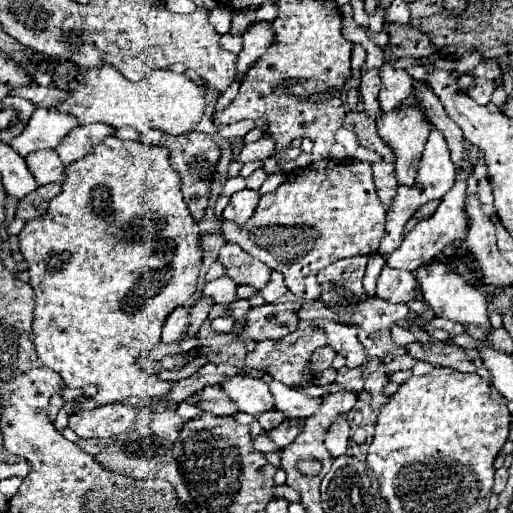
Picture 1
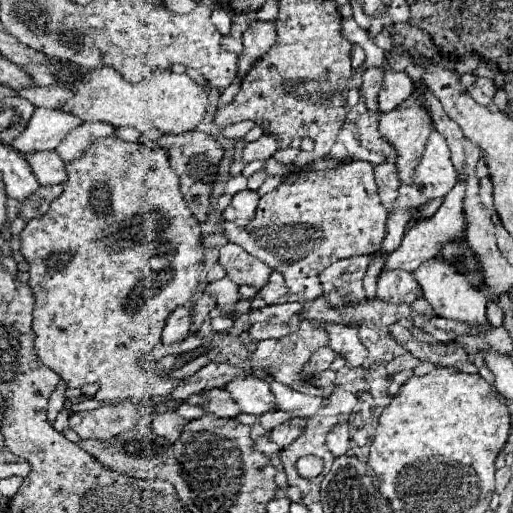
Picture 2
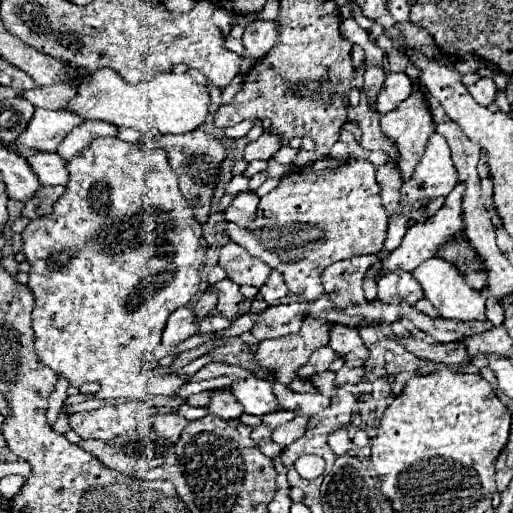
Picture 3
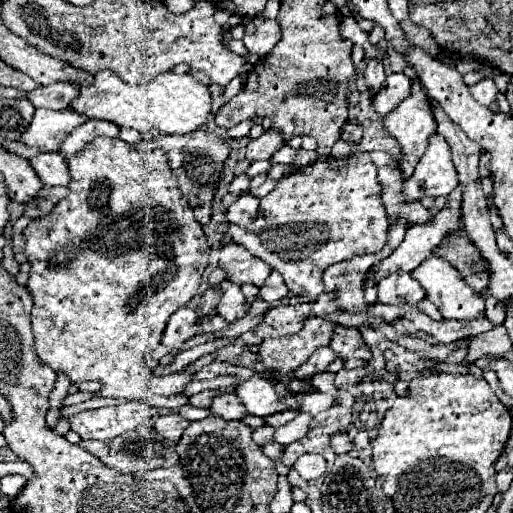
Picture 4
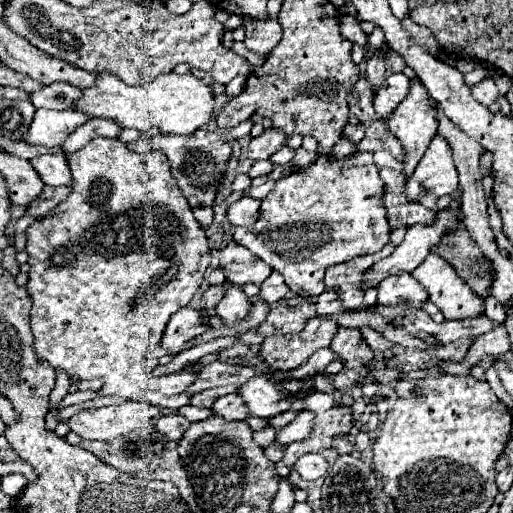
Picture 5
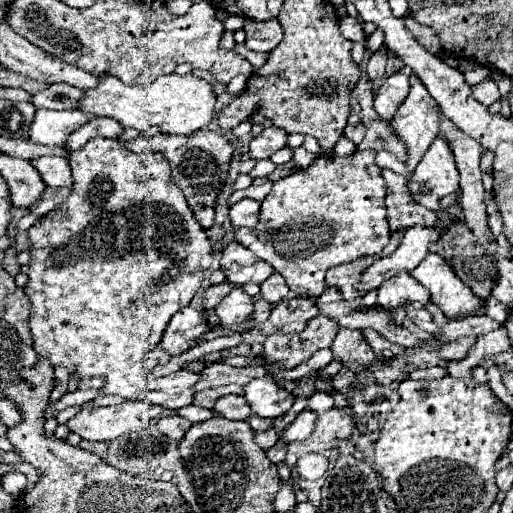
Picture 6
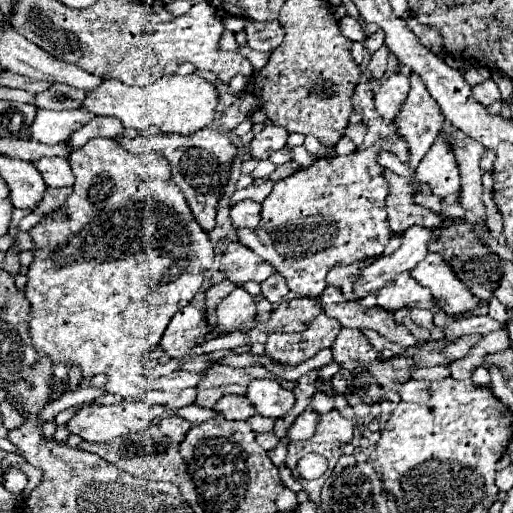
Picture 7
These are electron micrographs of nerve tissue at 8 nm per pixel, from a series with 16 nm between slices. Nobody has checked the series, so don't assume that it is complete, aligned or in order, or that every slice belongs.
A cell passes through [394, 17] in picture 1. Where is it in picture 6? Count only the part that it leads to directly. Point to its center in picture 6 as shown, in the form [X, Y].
[399, 4]

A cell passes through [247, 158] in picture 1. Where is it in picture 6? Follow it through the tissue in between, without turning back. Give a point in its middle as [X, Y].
[262, 147]

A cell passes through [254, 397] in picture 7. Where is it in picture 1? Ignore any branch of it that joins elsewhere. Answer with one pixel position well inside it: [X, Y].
[253, 397]

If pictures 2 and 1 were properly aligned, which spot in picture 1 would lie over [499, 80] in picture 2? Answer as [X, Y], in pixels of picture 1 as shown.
[499, 80]

